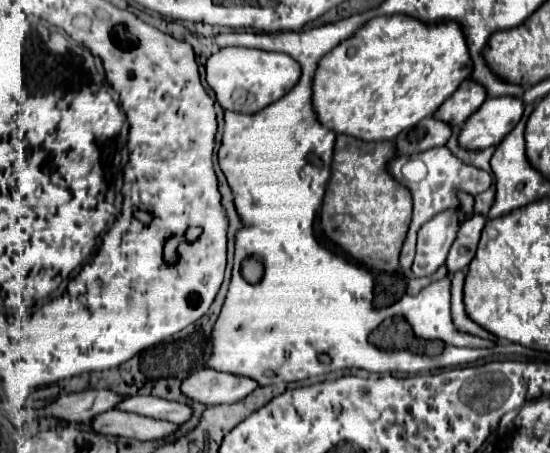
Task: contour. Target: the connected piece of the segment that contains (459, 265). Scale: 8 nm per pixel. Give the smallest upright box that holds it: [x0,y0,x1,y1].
[446,214,486,278]

